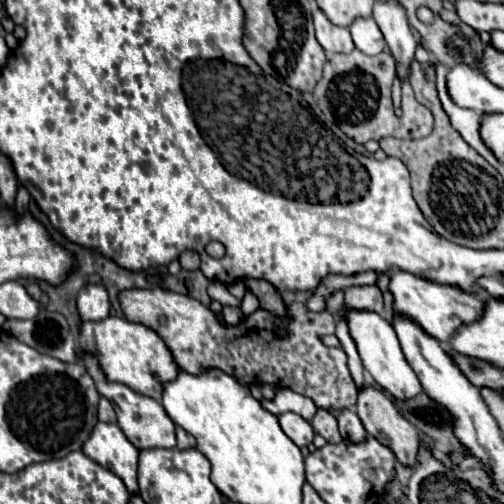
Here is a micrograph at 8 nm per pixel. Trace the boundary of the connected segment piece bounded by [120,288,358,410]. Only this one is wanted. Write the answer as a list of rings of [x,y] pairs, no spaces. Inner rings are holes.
[[[162,288],[124,290],[124,292],[120,292],[120,306],[124,310],[124,316],[130,322],[140,322],[140,324],[146,324],[152,330],[156,330],[164,338],[164,342],[170,348],[178,366],[188,374],[204,374],[204,372],[216,368],[216,370],[222,370],[222,372],[234,376],[240,384],[246,384],[246,386],[264,382],[264,384],[272,384],[276,388],[290,388],[298,394],[312,398],[316,406],[326,408],[326,410],[342,410],[342,408],[354,410],[356,408],[358,388],[350,376],[346,352],[342,348],[328,348],[322,342],[322,336],[332,334],[334,324],[336,324],[334,316],[326,310],[312,312],[312,310],[308,310],[306,304],[300,304],[300,302],[288,304],[284,316],[290,318],[290,322],[288,322],[286,334],[284,334],[284,324],[282,324],[284,316],[274,316],[272,312],[268,312],[264,308],[258,308],[256,312],[252,312],[250,316],[244,316],[238,324],[232,326],[232,324],[220,322],[218,316],[202,302],[198,302],[190,296],[172,292],[172,290],[162,290]]]

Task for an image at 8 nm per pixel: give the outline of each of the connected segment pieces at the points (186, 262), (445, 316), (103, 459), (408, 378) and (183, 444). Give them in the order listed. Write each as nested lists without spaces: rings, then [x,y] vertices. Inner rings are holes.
[[[192,250],[182,252],[178,260],[180,260],[180,266],[182,266],[184,270],[198,270],[198,268],[200,268],[200,258],[198,258],[198,254],[192,252]]]
[[[394,272],[390,276],[390,292],[394,296],[394,312],[402,318],[408,318],[410,322],[418,324],[428,336],[440,340],[446,344],[454,330],[462,324],[474,322],[482,316],[482,298],[484,290],[476,290],[472,296],[460,292],[458,288],[448,288],[442,284],[432,284],[424,278],[412,276],[410,272]]]
[[[98,422],[92,430],[92,436],[84,442],[82,452],[98,462],[102,468],[108,468],[120,476],[130,494],[138,494],[138,454],[118,424]]]
[[[340,310],[338,318],[346,318],[348,320],[348,328],[350,334],[358,346],[358,354],[362,358],[364,368],[372,374],[372,378],[380,384],[380,388],[384,388],[384,392],[388,392],[394,400],[406,400],[406,398],[414,398],[416,394],[422,392],[422,384],[418,380],[418,376],[412,372],[400,342],[396,338],[394,328],[376,312],[360,312],[360,310]]]
[[[176,426],[176,436],[178,436],[178,450],[188,450],[188,448],[196,448],[196,440],[192,434],[188,434],[184,428]]]

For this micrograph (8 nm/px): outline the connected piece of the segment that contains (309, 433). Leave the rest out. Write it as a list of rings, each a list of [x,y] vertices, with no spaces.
[[[284,412],[278,416],[280,420],[280,428],[284,430],[284,434],[294,440],[300,448],[308,446],[314,438],[314,430],[310,426],[310,422],[306,422],[302,416],[296,416],[294,412]]]

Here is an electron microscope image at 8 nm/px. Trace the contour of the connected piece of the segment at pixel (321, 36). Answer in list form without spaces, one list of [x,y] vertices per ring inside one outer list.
[[[320,10],[314,12],[314,28],[316,28],[316,40],[326,54],[334,54],[334,52],[348,54],[354,50],[350,32],[346,28],[334,26]]]

